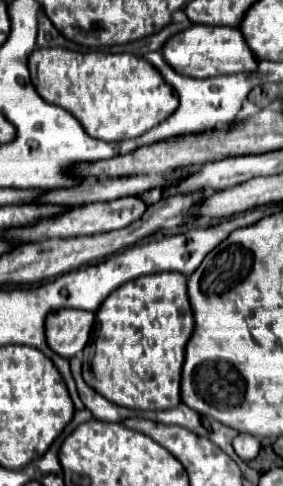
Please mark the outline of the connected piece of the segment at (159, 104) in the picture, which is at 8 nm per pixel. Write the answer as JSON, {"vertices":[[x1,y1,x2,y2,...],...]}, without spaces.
{"vertices":[[34,48,28,68,36,92,54,106,68,110,92,138,104,142,128,140,164,122,176,108,178,96,160,72,134,54,74,52,68,48]]}

